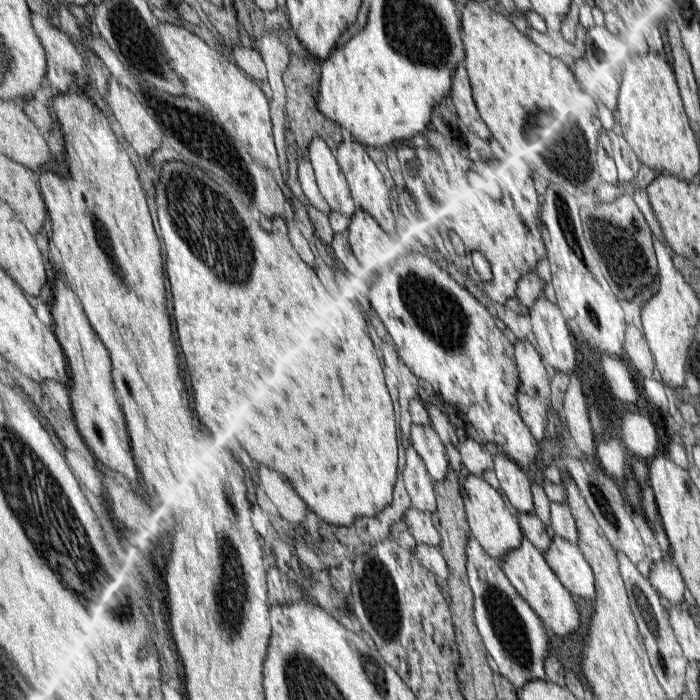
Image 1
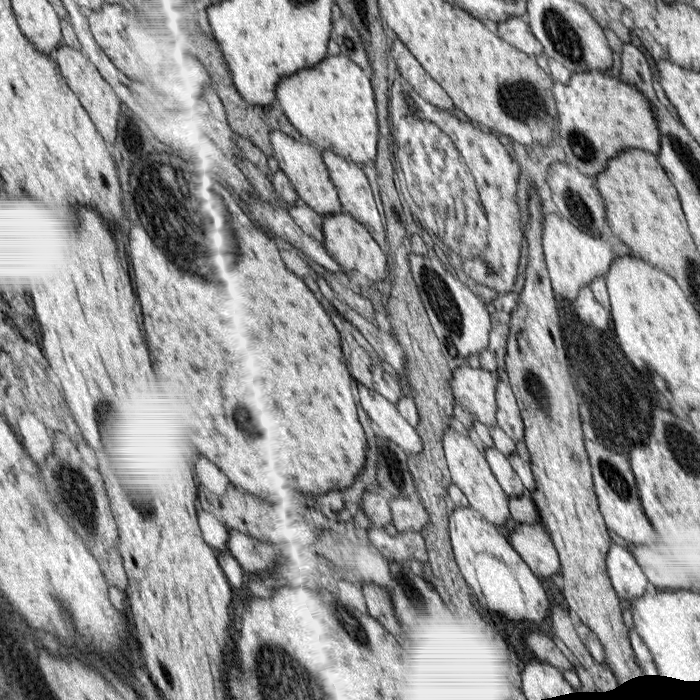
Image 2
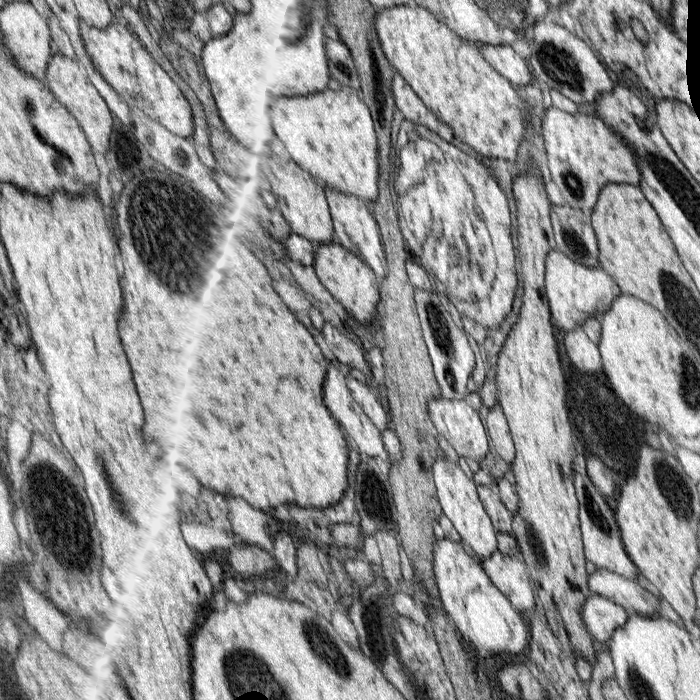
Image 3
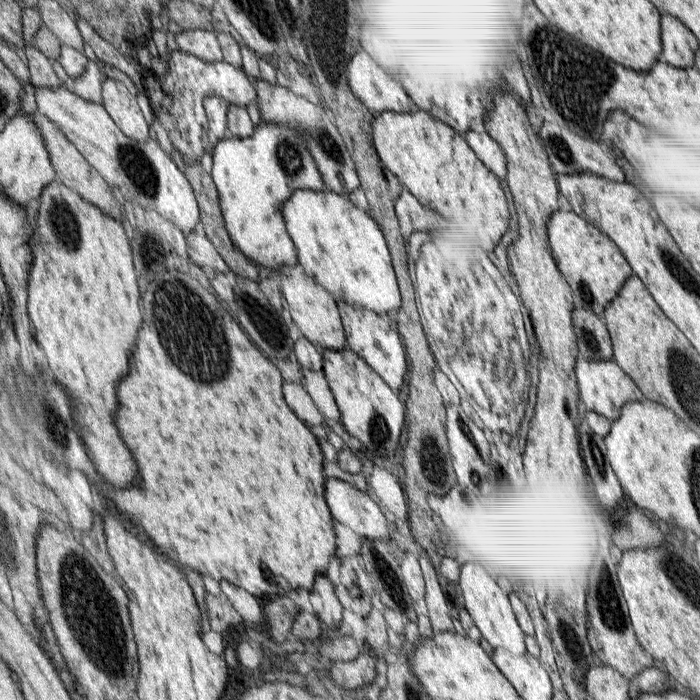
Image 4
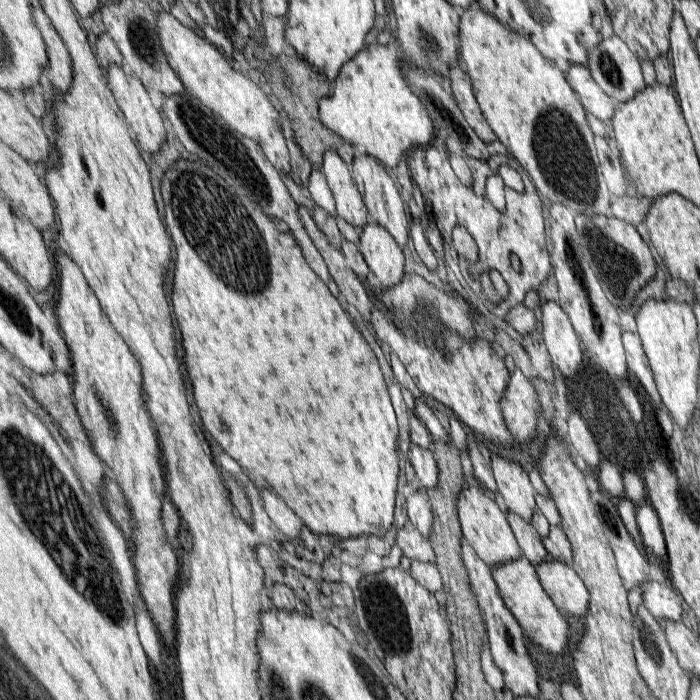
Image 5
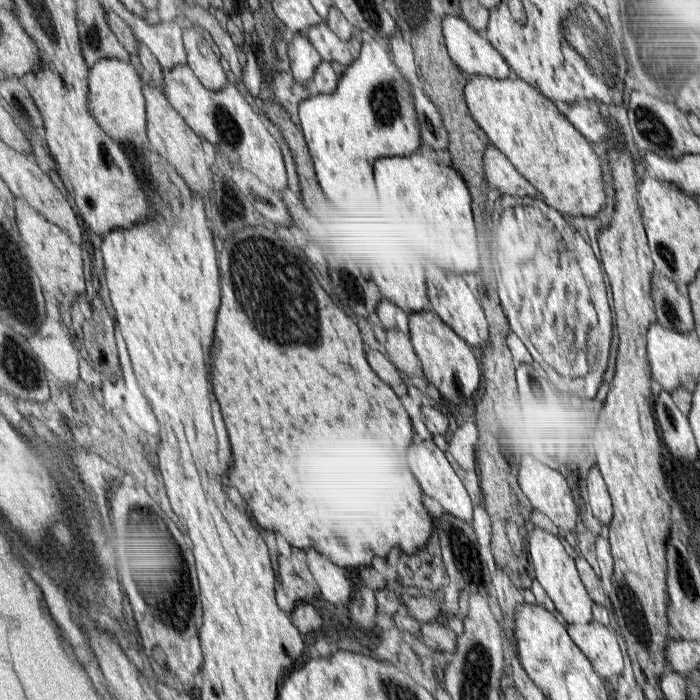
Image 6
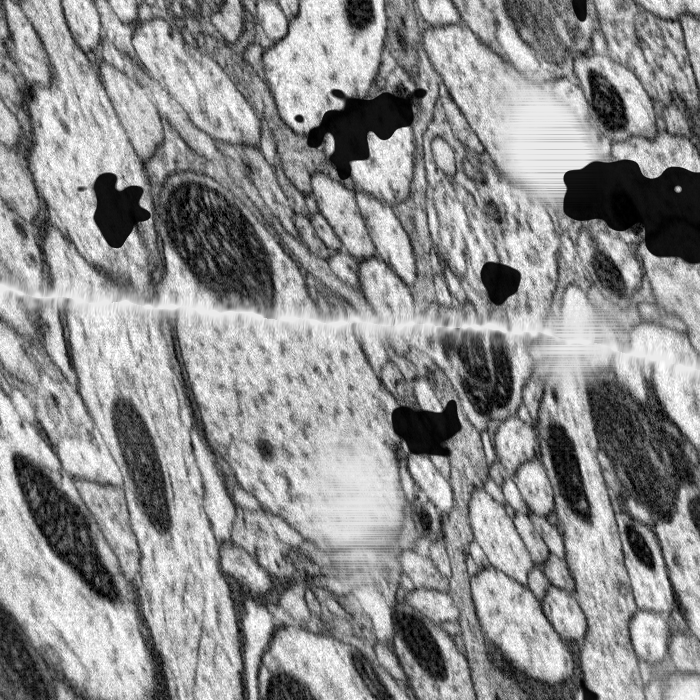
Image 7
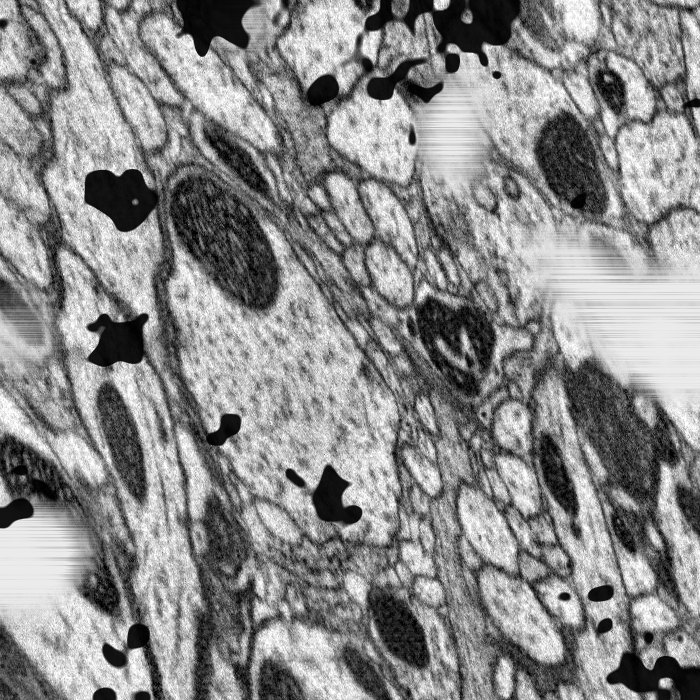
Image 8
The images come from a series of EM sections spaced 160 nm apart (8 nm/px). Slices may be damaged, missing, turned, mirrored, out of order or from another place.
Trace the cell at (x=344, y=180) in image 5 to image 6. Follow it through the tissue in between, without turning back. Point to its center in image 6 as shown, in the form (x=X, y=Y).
(x=401, y=275)

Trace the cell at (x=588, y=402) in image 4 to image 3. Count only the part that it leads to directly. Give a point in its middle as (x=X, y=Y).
(x=574, y=293)

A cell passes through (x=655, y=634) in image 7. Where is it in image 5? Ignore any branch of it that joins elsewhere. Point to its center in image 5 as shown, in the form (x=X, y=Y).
(x=660, y=599)

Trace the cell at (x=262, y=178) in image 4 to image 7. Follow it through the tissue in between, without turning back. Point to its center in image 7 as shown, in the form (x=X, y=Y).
(x=328, y=65)

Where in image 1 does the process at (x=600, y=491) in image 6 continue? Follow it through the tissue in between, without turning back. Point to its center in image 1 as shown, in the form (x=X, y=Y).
(x=514, y=481)

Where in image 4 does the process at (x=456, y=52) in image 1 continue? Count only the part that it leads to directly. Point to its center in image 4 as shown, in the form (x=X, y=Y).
(x=344, y=250)

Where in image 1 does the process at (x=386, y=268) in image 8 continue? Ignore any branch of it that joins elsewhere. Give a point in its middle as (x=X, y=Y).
(x=375, y=248)

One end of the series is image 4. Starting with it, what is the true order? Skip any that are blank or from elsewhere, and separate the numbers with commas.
4, 6, 3, 2, 7, 8, 5, 1

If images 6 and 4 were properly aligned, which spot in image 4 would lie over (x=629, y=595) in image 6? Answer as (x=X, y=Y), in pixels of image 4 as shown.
(x=551, y=611)

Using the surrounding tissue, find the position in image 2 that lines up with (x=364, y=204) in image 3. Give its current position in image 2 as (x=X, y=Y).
(x=374, y=188)

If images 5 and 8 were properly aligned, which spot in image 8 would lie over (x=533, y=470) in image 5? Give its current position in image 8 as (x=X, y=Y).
(x=533, y=470)

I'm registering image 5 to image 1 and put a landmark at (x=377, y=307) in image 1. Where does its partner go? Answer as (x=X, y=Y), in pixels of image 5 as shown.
(x=372, y=313)

